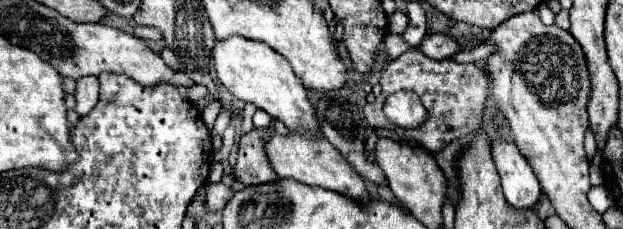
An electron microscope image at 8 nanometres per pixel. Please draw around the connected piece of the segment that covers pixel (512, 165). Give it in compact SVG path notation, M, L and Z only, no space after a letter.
M495 140L491 152L507 202L513 208L535 206L541 196L541 184L517 144L509 140Z

